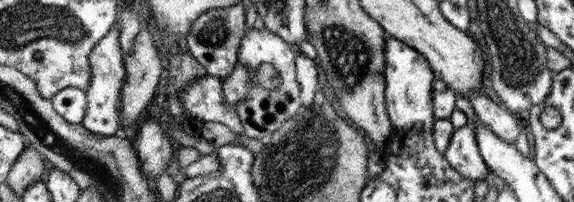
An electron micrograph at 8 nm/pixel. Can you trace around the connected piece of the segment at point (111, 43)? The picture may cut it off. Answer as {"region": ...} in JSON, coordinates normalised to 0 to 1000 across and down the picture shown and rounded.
{"region":[[[202,109],[202,139],[195,139],[192,158],[178,198],[171,228],[159,257],[155,297],[162,347],[157,431],[148,446],[153,525],[145,599],[141,604],[167,678],[192,678],[207,658],[209,550],[211,545],[211,436],[220,381],[216,347],[214,248],[209,228],[209,119]]]}

